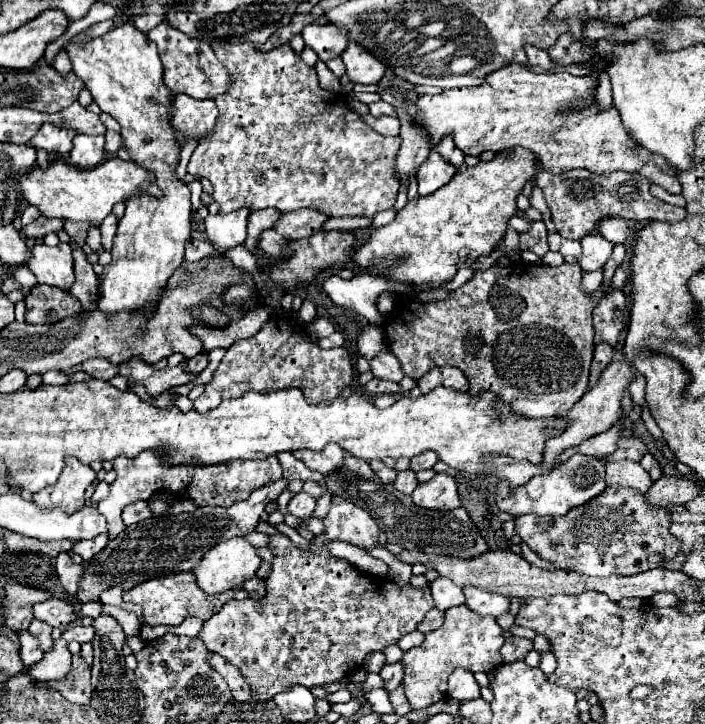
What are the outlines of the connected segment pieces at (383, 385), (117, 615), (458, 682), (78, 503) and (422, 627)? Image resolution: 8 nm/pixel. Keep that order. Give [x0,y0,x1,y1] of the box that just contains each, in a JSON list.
[[366,379,400,393],[102,605,140,635],[448,669,480,703],[32,459,96,515],[416,607,444,635]]

